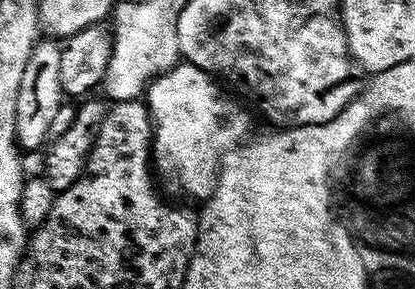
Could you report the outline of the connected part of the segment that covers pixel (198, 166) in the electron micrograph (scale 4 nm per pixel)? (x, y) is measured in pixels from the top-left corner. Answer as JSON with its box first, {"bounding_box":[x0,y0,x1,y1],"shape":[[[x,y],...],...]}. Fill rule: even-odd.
{"bounding_box":[144,63,251,199],"shape":[[[179,63],[162,76],[155,77],[144,94],[153,125],[152,159],[159,176],[163,176],[163,179],[160,179],[161,184],[178,188],[186,197],[205,199],[212,196],[218,182],[218,170],[222,167],[223,156],[231,153],[251,136],[250,117],[242,110],[243,102],[233,101],[228,94],[222,93],[221,88],[223,89],[223,86],[200,67]]]}

